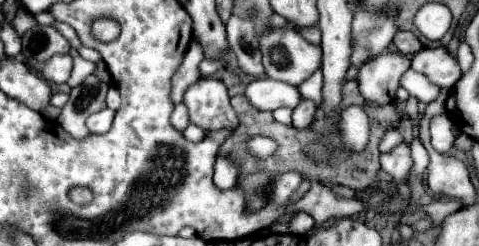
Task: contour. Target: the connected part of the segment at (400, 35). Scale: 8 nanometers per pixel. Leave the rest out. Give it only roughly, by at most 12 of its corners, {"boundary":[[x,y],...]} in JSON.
{"boundary":[[397,31],[393,45],[403,55],[423,49],[417,35]]}

